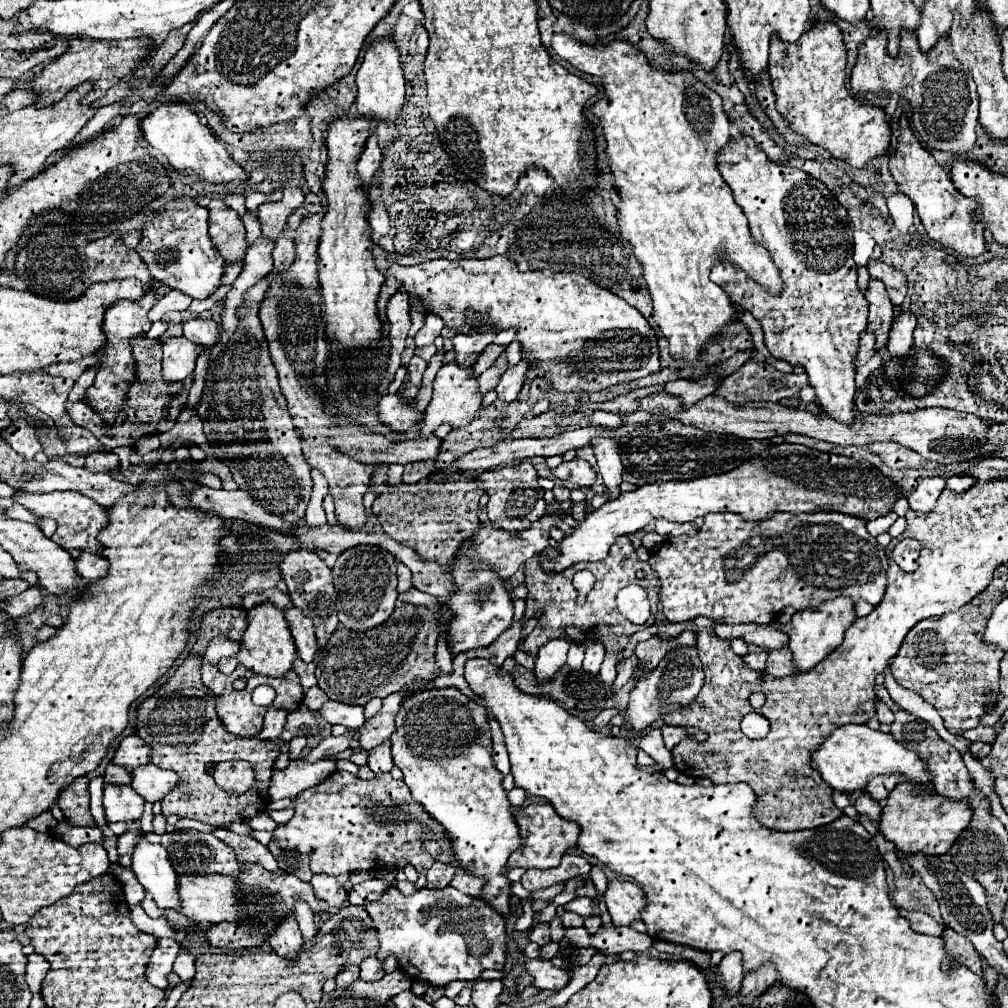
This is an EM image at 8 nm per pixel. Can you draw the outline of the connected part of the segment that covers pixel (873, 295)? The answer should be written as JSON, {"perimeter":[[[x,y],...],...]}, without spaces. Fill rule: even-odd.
{"perimeter":[[[875,279],[869,281],[869,289],[865,293],[865,299],[869,301],[869,325],[867,325],[867,331],[875,335],[875,341],[877,341],[875,351],[881,353],[881,349],[887,347],[895,311],[893,311],[893,305],[891,305],[881,281],[875,281]]]}

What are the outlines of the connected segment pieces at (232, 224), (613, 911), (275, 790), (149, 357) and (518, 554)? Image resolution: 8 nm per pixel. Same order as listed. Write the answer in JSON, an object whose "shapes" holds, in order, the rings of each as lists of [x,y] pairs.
{"shapes":[[[[213,199],[209,205],[209,235],[217,247],[227,245],[229,241],[229,255],[223,255],[227,263],[235,263],[245,257],[249,245],[245,241],[243,223],[239,215],[221,199]]],[[[609,881],[605,891],[605,903],[615,927],[631,925],[633,921],[641,919],[641,911],[647,907],[647,899],[641,887],[629,881]]],[[[321,759],[315,763],[299,763],[291,761],[285,769],[274,769],[273,776],[269,785],[269,795],[271,799],[283,799],[283,797],[295,797],[299,795],[301,789],[307,789],[309,785],[321,783],[329,773],[337,769],[333,759]]],[[[143,333],[143,335],[131,339],[131,347],[133,347],[133,359],[135,359],[135,381],[129,385],[125,407],[119,411],[115,423],[105,425],[105,421],[95,413],[91,403],[85,403],[85,399],[75,401],[71,405],[71,409],[67,411],[75,425],[91,431],[107,449],[125,447],[125,445],[133,447],[137,443],[137,439],[143,435],[167,431],[175,423],[175,419],[179,417],[181,407],[187,401],[189,387],[193,383],[193,377],[187,377],[185,381],[173,383],[173,385],[169,385],[161,379],[161,341],[159,339],[151,341]]],[[[571,503],[571,509],[569,509],[569,511],[559,511],[559,513],[541,517],[539,521],[531,523],[529,529],[519,531],[519,533],[509,533],[509,531],[493,529],[493,527],[489,527],[489,525],[481,525],[481,529],[479,529],[479,531],[475,533],[475,537],[473,537],[475,547],[477,547],[477,555],[479,555],[483,561],[489,561],[493,567],[497,567],[501,577],[509,579],[529,557],[533,557],[537,551],[543,551],[543,549],[549,545],[549,531],[551,531],[553,527],[559,527],[559,525],[563,523],[563,519],[573,513],[573,505],[577,505],[577,503]]]]}

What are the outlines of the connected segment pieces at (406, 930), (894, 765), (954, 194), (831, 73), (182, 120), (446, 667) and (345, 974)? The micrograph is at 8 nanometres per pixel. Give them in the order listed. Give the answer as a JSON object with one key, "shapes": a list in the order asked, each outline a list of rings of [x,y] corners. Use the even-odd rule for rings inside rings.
{"shapes":[[[[389,887],[379,901],[365,905],[365,909],[371,915],[379,933],[381,947],[375,957],[383,963],[389,955],[395,955],[399,967],[411,979],[421,979],[433,987],[445,987],[455,979],[477,979],[487,969],[501,971],[505,965],[505,919],[497,915],[497,911],[493,911],[487,903],[481,903],[477,897],[459,893],[453,887],[423,887],[413,895],[403,895],[397,887]]],[[[841,725],[811,753],[813,767],[821,773],[823,781],[837,791],[863,791],[869,781],[885,773],[901,773],[913,785],[925,785],[933,789],[925,763],[915,751],[905,749],[889,733],[873,731],[867,725]]],[[[905,115],[901,117],[899,145],[897,145],[895,155],[889,159],[889,169],[891,169],[893,179],[899,185],[899,191],[905,193],[913,201],[913,205],[919,213],[919,219],[921,219],[927,235],[933,241],[937,241],[949,249],[955,249],[961,257],[979,257],[985,251],[983,227],[979,225],[979,221],[975,217],[975,209],[977,209],[975,199],[969,199],[955,189],[953,181],[949,179],[949,173],[915,139]]],[[[815,23],[797,43],[773,39],[769,53],[769,77],[777,97],[777,111],[789,123],[791,131],[809,143],[823,147],[835,159],[855,169],[863,169],[871,159],[887,155],[891,129],[879,107],[853,99],[845,87],[847,49],[835,23]]],[[[179,103],[179,105],[161,105],[153,109],[143,121],[141,121],[143,135],[147,143],[157,149],[169,165],[179,171],[179,173],[193,173],[201,181],[217,183],[217,185],[227,185],[231,181],[247,181],[247,173],[243,167],[239,167],[223,147],[223,143],[213,135],[209,127],[205,127],[199,121],[199,115],[193,107]]],[[[442,634],[439,635],[435,658],[441,673],[452,673],[453,656],[449,652],[447,642]]],[[[345,967],[339,975],[337,975],[337,987],[339,989],[349,989],[355,981],[359,979],[359,971],[357,971],[357,967]]]]}

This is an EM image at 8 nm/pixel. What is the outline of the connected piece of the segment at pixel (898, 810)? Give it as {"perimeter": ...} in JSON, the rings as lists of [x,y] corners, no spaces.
{"perimeter":[[[905,781],[899,783],[887,797],[879,831],[903,853],[925,851],[929,855],[943,855],[951,849],[955,839],[969,827],[971,819],[973,811],[965,799],[945,799],[929,789],[919,789],[915,795],[911,795],[911,783]]]}

